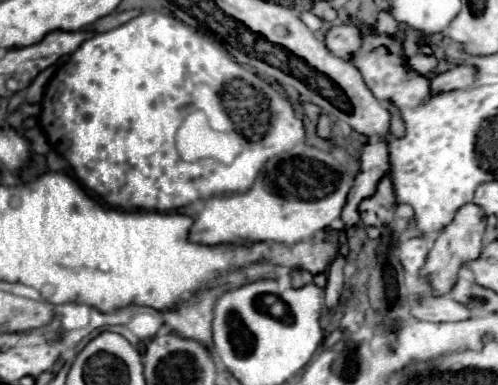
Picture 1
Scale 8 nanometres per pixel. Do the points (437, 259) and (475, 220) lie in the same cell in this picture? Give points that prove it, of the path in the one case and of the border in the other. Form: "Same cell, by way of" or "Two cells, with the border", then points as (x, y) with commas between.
Same cell, by way of (442, 241)

